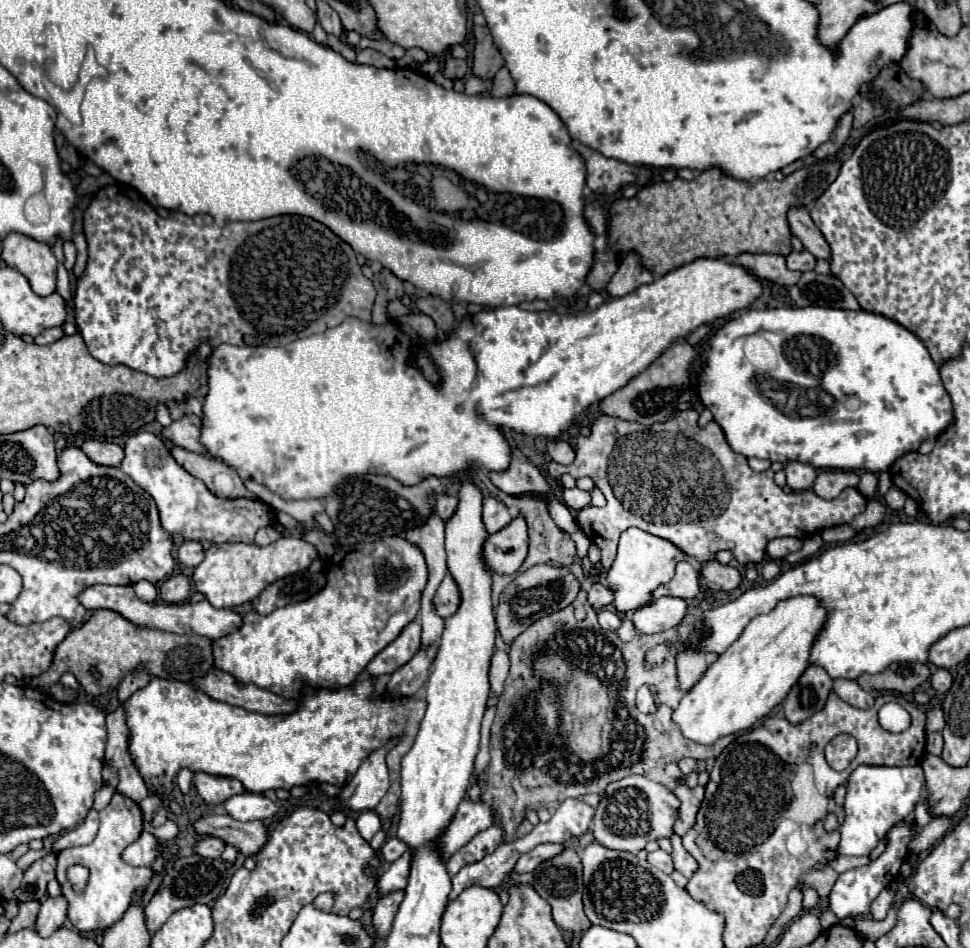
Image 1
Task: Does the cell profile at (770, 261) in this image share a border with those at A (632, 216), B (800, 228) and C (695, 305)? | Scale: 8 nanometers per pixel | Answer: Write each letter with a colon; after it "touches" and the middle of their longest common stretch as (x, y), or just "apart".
A: touches (757, 252)
B: apart
C: touches (746, 270)

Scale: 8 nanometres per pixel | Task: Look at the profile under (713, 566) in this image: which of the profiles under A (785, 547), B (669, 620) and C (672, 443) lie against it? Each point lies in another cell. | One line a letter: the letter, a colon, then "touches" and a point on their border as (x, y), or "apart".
A: apart
B: apart
C: touches (705, 560)

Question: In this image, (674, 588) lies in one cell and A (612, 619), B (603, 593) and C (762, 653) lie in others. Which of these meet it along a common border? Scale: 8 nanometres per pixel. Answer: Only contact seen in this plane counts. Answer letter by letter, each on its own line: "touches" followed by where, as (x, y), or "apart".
A: apart
B: apart
C: apart

